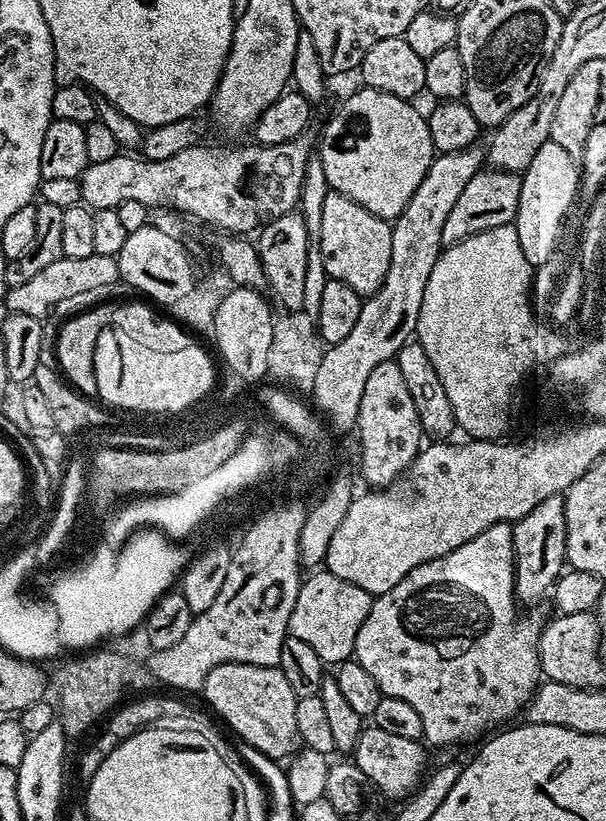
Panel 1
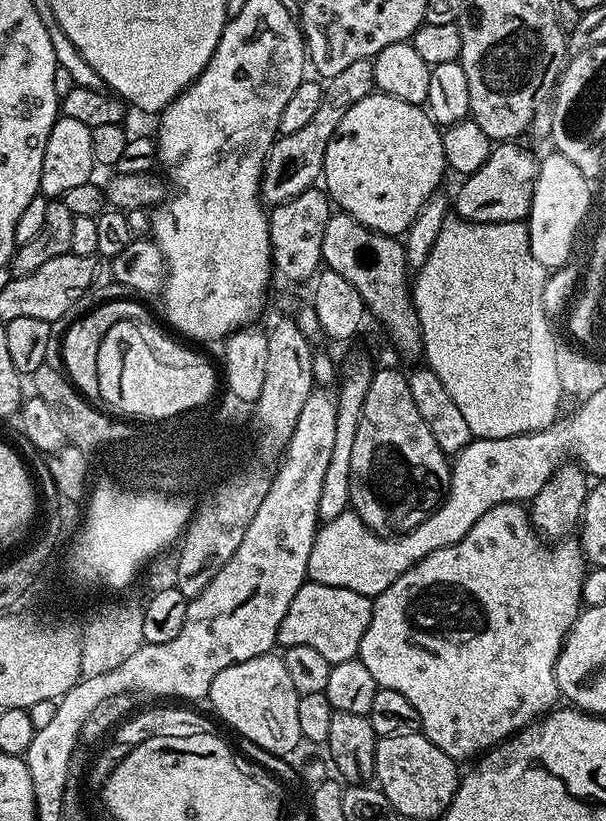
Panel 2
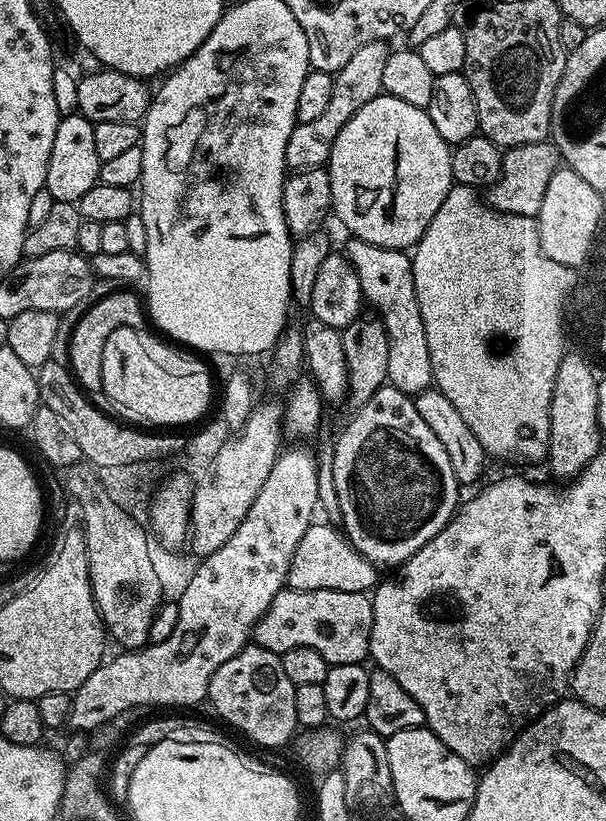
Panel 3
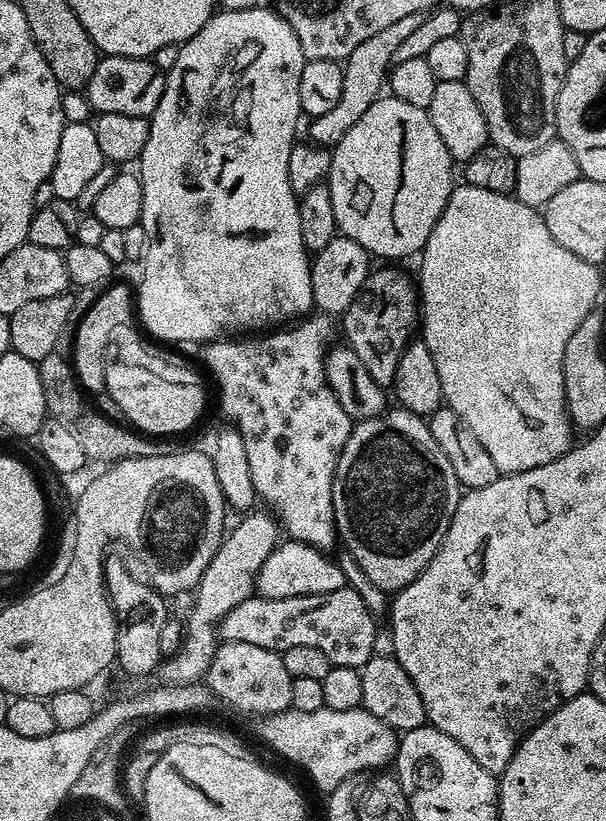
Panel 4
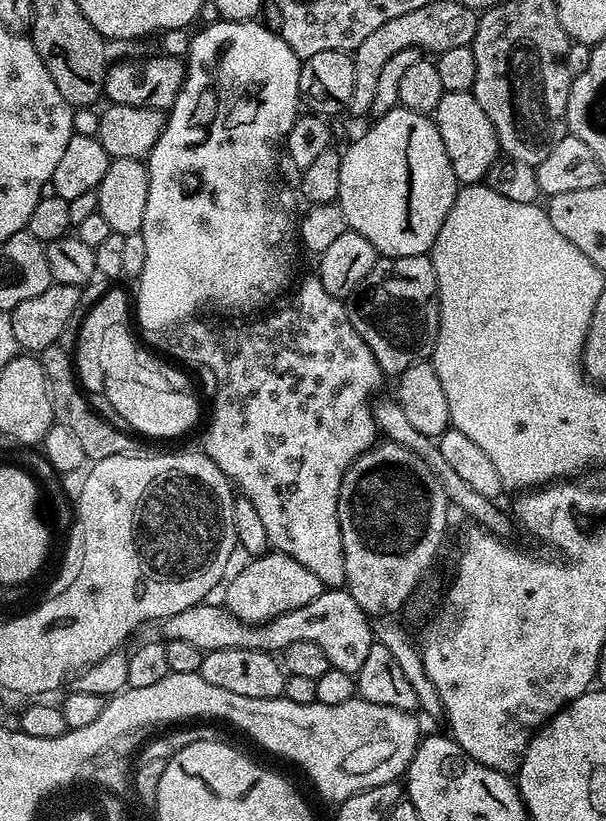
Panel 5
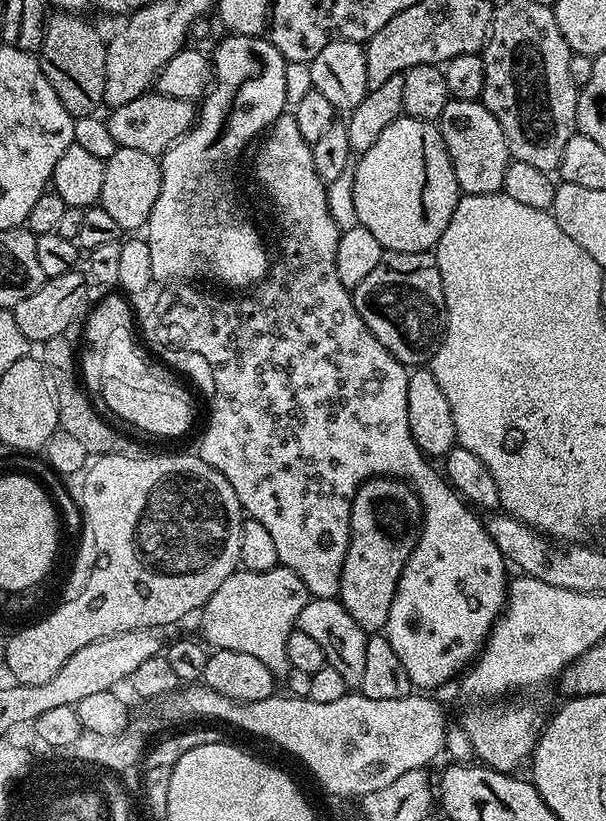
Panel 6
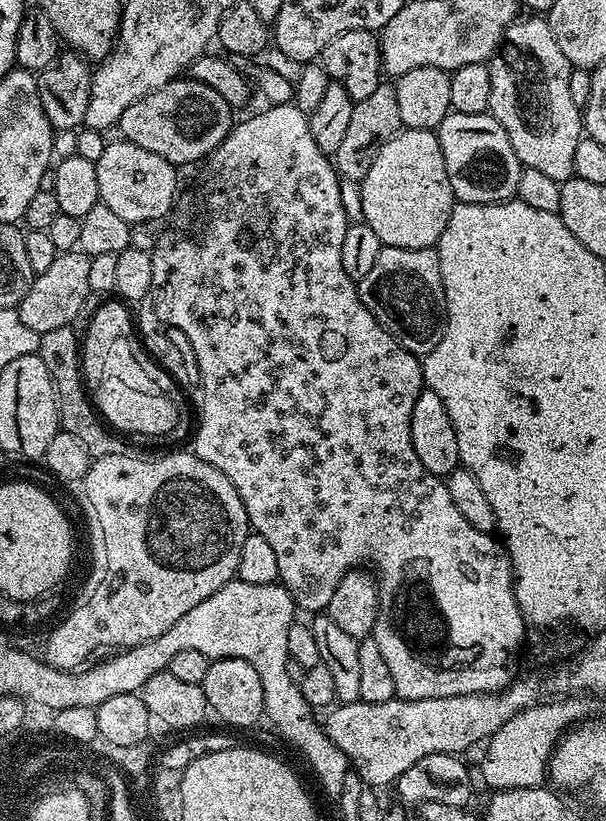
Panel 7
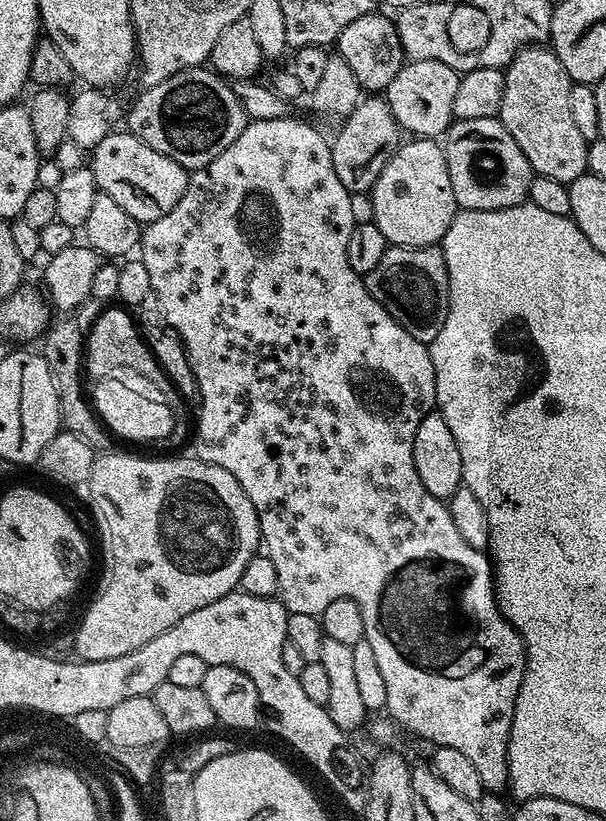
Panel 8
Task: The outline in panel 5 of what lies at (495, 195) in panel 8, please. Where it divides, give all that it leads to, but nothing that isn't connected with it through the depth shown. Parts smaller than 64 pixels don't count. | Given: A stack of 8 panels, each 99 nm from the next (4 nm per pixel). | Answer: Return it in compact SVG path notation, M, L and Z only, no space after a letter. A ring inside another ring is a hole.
M445 92L442 102L438 102L434 119L457 181L464 186L481 183L501 155L496 131L490 118L486 118L486 110L478 106L471 92Z

